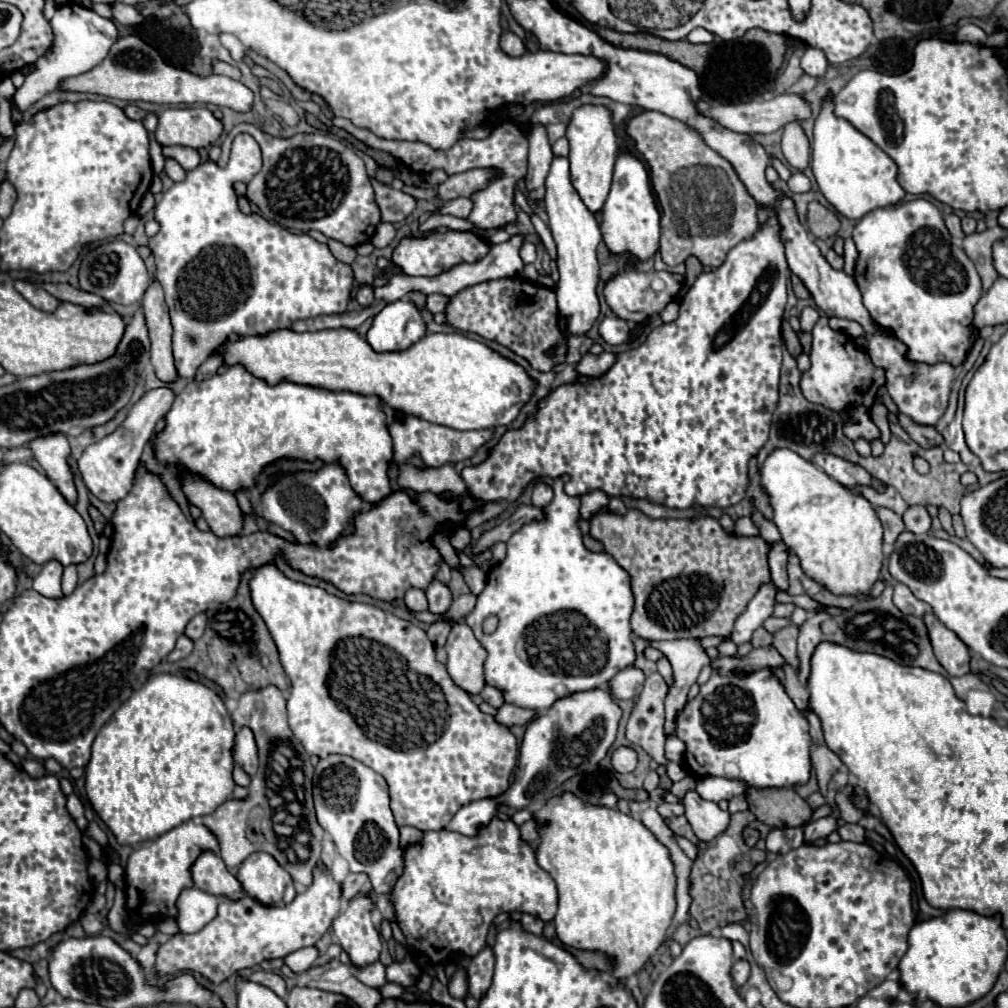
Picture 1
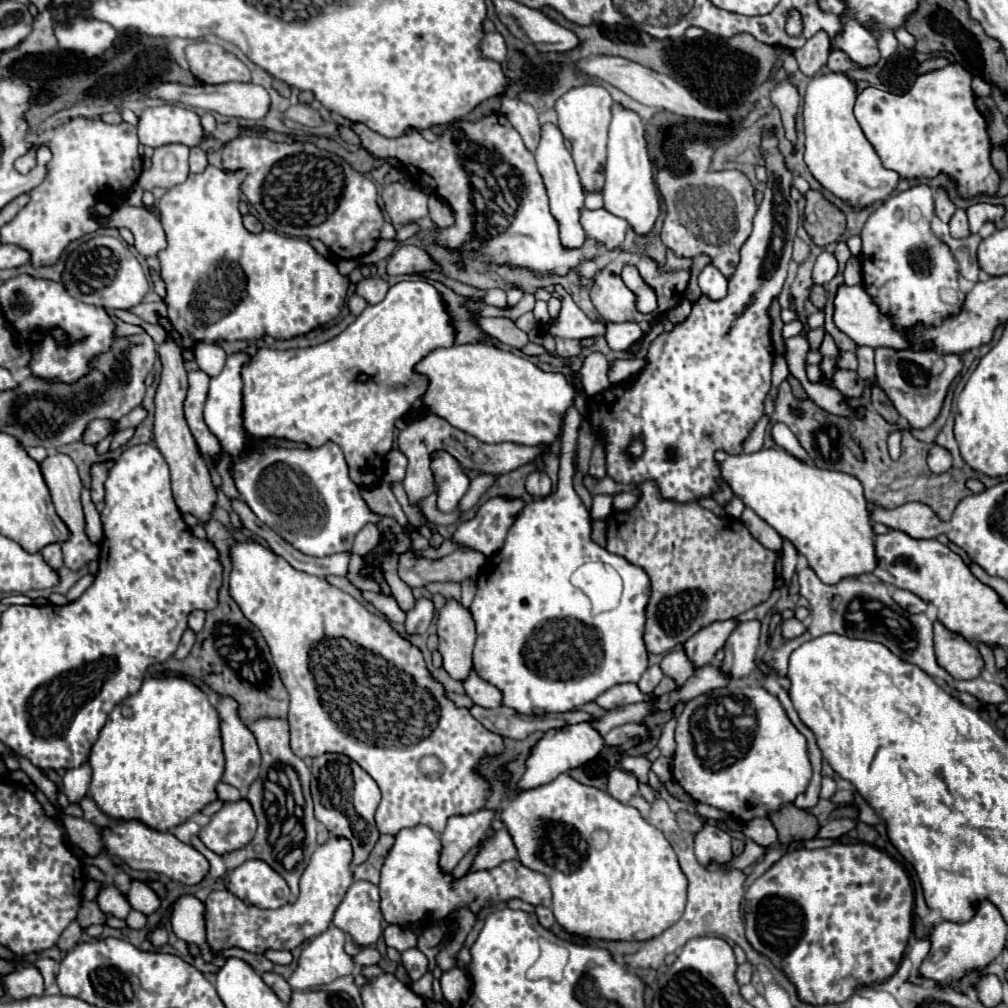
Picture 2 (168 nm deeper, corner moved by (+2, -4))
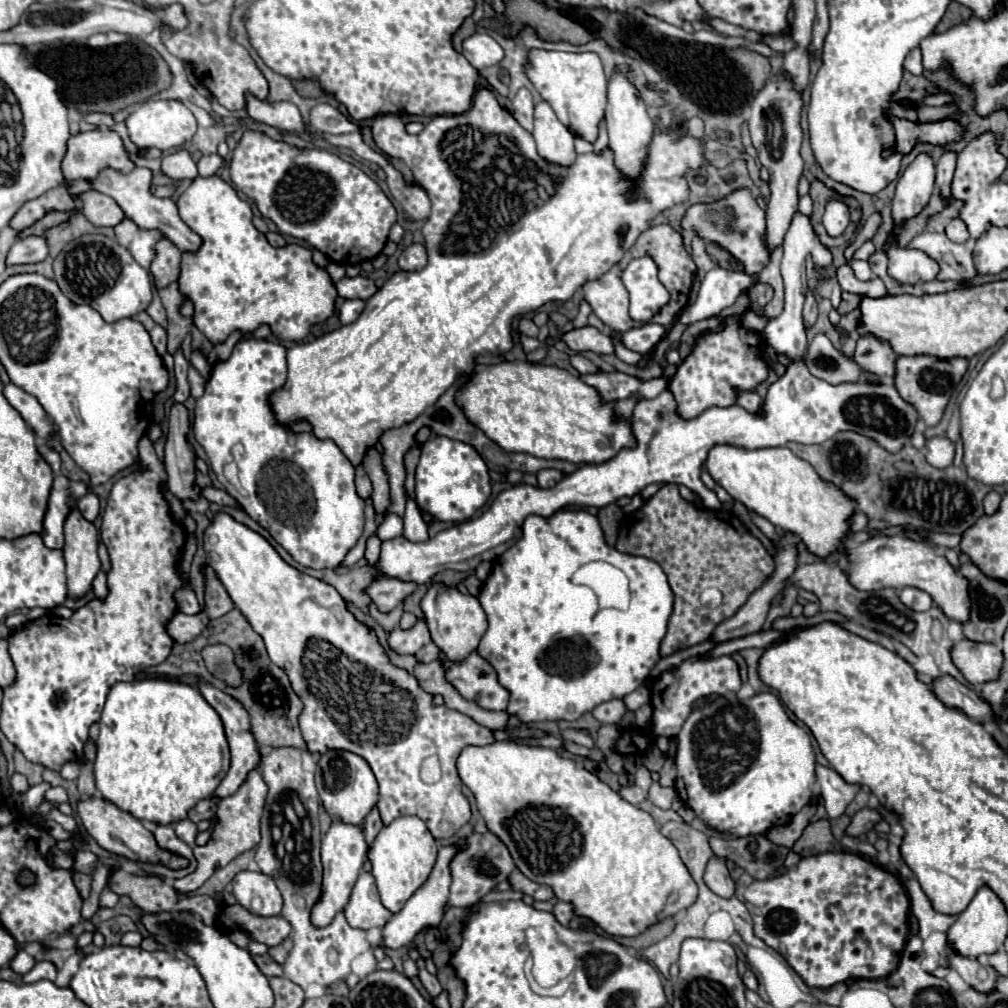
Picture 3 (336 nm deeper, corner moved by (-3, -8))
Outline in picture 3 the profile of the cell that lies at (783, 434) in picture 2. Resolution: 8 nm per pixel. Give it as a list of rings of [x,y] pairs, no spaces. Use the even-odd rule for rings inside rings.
[[[738,390],[736,394],[736,404],[746,408],[748,412],[758,412],[758,404],[762,404],[762,396],[758,396],[756,392],[752,390]]]

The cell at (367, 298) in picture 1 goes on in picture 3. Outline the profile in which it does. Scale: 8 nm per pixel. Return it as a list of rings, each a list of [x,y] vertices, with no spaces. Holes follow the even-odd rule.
[[[344,300],[344,304],[338,308],[338,320],[340,324],[350,324],[358,318],[358,314],[364,310],[364,300]]]

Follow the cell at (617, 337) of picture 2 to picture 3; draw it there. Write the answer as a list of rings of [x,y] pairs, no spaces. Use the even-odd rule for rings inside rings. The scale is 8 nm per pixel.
[[[644,324],[640,328],[632,328],[630,332],[622,334],[622,344],[634,352],[648,354],[666,334],[666,328],[660,324]]]

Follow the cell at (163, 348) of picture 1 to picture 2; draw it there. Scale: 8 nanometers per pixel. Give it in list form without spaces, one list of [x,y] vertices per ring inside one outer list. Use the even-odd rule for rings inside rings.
[[[159,316],[159,326],[167,332],[167,340],[157,346],[157,354],[161,358],[163,370],[161,380],[155,394],[155,444],[159,452],[165,456],[169,470],[171,470],[171,484],[173,484],[173,496],[175,502],[179,502],[179,510],[183,514],[193,514],[201,524],[207,524],[211,520],[215,502],[217,502],[217,490],[211,482],[211,474],[207,468],[207,462],[203,460],[189,426],[183,418],[183,400],[187,392],[187,372],[183,368],[181,348],[175,342],[175,330],[171,328],[171,322],[163,316]]]

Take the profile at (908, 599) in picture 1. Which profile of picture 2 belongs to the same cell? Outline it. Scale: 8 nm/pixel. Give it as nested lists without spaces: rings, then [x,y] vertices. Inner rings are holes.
[[[895,590],[893,592],[893,600],[901,608],[905,608],[907,612],[911,612],[911,614],[919,614],[919,612],[927,610],[927,604],[919,596],[915,596],[913,592],[909,592],[909,590]]]

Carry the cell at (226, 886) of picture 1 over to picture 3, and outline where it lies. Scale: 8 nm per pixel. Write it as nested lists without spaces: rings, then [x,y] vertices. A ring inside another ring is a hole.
[[[88,796],[78,800],[78,814],[82,820],[82,826],[86,828],[86,832],[108,852],[130,858],[130,860],[140,860],[140,862],[162,862],[170,868],[184,868],[188,862],[176,854],[170,854],[166,850],[160,850],[152,832],[140,824],[140,820],[136,820],[132,814],[120,810],[118,806],[114,806],[112,802],[108,802],[102,796]]]

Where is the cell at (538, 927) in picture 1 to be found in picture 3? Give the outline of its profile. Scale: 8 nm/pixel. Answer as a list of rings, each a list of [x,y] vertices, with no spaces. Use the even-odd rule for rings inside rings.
[[[558,902],[556,906],[554,906],[554,916],[558,918],[558,922],[560,924],[564,924],[564,926],[568,926],[570,924],[570,920],[572,920],[572,916],[574,916],[574,906],[572,904],[568,904],[568,902]]]

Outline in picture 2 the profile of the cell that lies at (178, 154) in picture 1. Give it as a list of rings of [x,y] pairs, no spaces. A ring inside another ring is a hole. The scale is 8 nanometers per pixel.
[[[193,146],[189,152],[189,170],[203,172],[205,166],[207,166],[207,154],[199,146]]]

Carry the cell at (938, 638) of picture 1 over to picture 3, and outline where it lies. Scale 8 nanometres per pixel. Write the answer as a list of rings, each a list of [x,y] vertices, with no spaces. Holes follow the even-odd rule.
[[[960,640],[952,650],[952,660],[970,684],[984,684],[1000,678],[1004,654],[996,644]]]

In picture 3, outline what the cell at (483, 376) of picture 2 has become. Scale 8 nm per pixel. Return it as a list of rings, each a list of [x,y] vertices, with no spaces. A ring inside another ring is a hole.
[[[502,362],[496,366],[478,366],[476,376],[472,376],[472,380],[466,384],[466,388],[462,388],[462,392],[458,392],[458,404],[462,404],[462,408],[466,408],[466,416],[470,416],[470,420],[474,420],[474,424],[478,424],[478,428],[482,428],[482,432],[486,432],[486,436],[490,436],[490,440],[500,444],[506,452],[526,452],[526,454],[532,454],[538,458],[556,458],[556,460],[566,460],[572,464],[604,464],[604,462],[612,460],[622,448],[636,446],[632,422],[616,414],[616,402],[604,402],[596,388],[584,384],[580,378],[576,378],[570,372],[556,368],[556,366],[536,366],[536,364],[528,364],[528,362]]]

